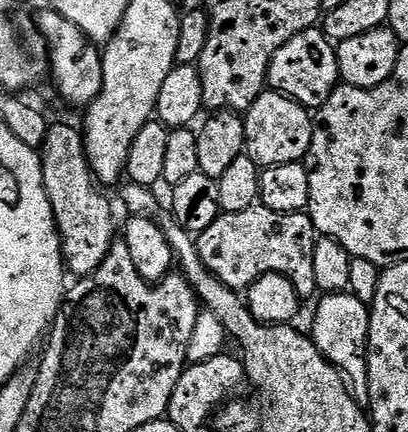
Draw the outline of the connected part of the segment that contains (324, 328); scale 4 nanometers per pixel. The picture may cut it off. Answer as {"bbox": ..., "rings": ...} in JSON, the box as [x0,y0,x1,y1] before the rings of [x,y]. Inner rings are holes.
{"bbox":[310,291,369,405],"rings":[[[333,291],[319,296],[320,304],[312,315],[310,338],[321,351],[340,370],[340,376],[348,384],[348,392],[354,401],[364,405],[368,402],[368,312],[369,304],[358,301],[348,291]]]}

